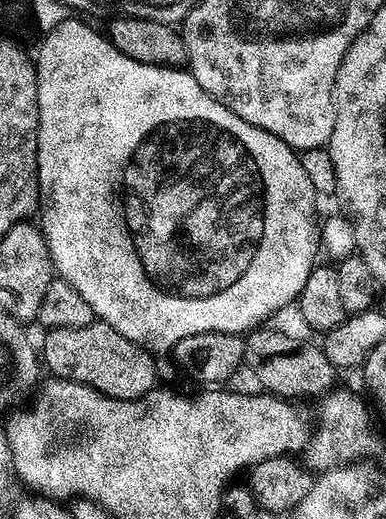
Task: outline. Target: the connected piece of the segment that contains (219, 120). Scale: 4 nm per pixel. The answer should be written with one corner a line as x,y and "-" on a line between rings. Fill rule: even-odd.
70,19
59,23
57,27
46,32
41,37
43,38
41,46
38,47
37,53
35,52
37,90
39,91
37,184
39,186
39,197
43,202
39,209
39,218
41,217
41,221
39,220
39,228
49,248
49,258
53,261
56,276
62,281
71,283
71,287
75,287
75,291
79,291
79,295
83,295
83,299
87,299
94,318
104,321
105,324
111,327
115,327
115,331
119,331
119,335
131,339
136,345
141,345
144,349
148,349
157,355
160,355
160,353
168,354
180,341
187,339
187,335
195,335
196,333
248,334
250,331
258,328
262,323
268,322
265,320
272,313
279,312
284,305
292,306
296,302
297,297
303,291
303,283
307,283
307,275
311,275
314,264
319,257
319,216
317,217
317,209
313,206
316,201
319,201
319,197
311,187
311,179
307,179
307,171
303,171
303,163
301,162
298,150
291,148
287,143
283,143
283,139
279,139
275,135
271,135
267,131
263,131
259,127
255,127
251,123
239,119
239,115
235,115
226,105
216,101
216,99
199,85
193,77
193,74
184,68
164,69
158,65
139,63
135,59
131,59
118,51
102,30
100,33
99,30
92,29
88,24
92,25
85,19

